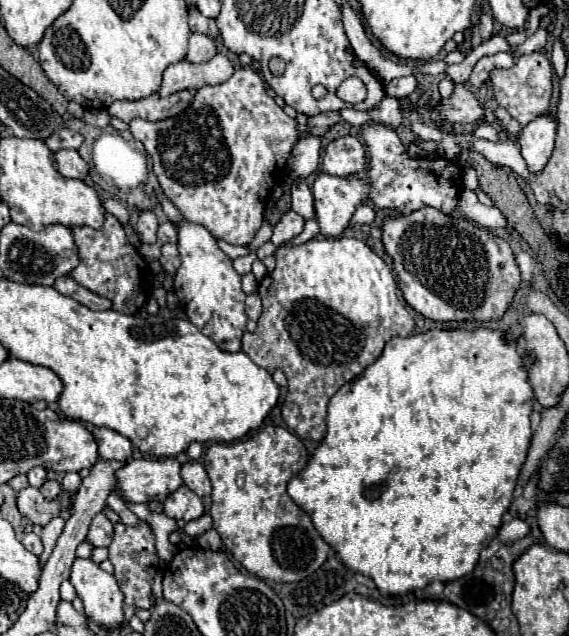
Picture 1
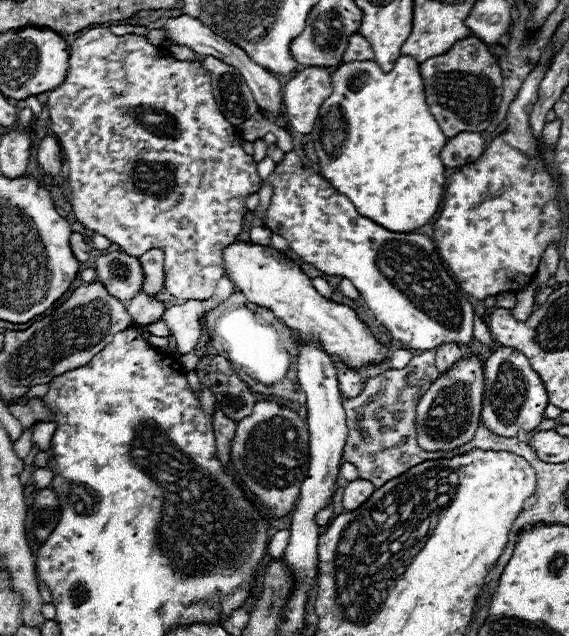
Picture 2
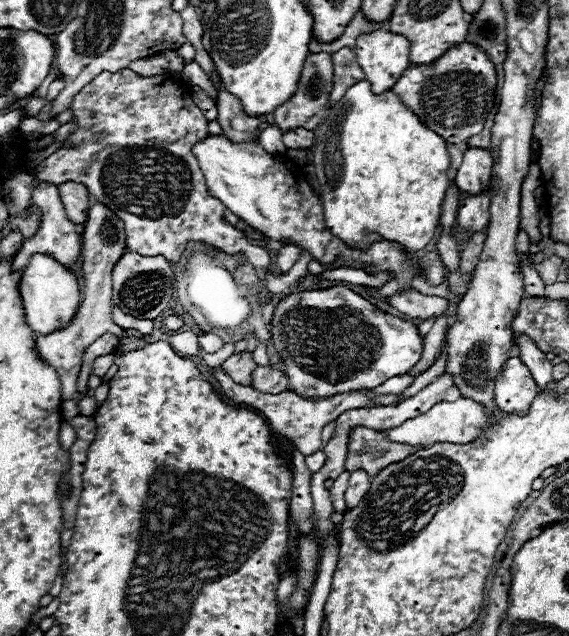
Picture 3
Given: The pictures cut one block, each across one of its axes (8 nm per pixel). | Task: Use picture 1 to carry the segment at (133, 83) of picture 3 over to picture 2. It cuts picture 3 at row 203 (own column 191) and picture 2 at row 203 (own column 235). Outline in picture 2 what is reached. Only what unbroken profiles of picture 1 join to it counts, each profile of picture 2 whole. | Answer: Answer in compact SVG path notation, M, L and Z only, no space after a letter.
M94 28L88 30L84 36L76 38L70 44L70 58L68 58L70 70L64 78L64 82L48 92L46 108L50 114L50 128L56 134L64 158L68 162L68 180L72 188L72 210L78 222L82 222L84 228L96 230L98 234L106 236L112 244L118 244L126 254L130 256L142 256L142 252L148 252L150 248L162 248L164 250L164 270L170 272L170 284L168 294L184 300L206 300L214 294L214 288L218 280L226 274L222 252L226 246L234 244L238 240L238 234L242 232L242 220L246 214L244 200L246 196L260 190L262 178L256 172L256 162L252 156L248 156L242 150L242 138L236 134L236 126L232 126L224 114L220 112L210 86L210 74L202 66L202 60L176 60L165 49L152 45L144 36L138 34L126 34L126 36L114 36L110 28Z

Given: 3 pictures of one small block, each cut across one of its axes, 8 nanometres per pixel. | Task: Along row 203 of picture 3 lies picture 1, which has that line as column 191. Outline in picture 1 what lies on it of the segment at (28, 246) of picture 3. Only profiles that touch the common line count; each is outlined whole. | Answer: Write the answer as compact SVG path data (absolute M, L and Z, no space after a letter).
M192 34L188 40L188 54L186 60L188 62L206 62L216 54L216 42L214 38L206 36L206 34Z

